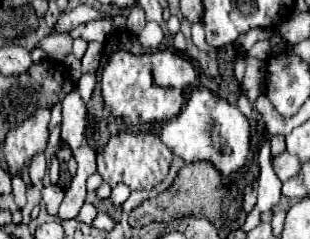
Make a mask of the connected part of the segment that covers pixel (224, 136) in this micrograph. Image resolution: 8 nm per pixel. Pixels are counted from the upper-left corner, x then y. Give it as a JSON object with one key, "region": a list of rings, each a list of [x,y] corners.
{"region":[[[197,87],[187,97],[185,107],[177,117],[163,123],[159,131],[161,141],[185,163],[193,161],[211,161],[223,175],[229,175],[245,165],[249,153],[249,121],[247,117],[235,107],[229,105],[225,99],[215,97],[209,89]]]}

